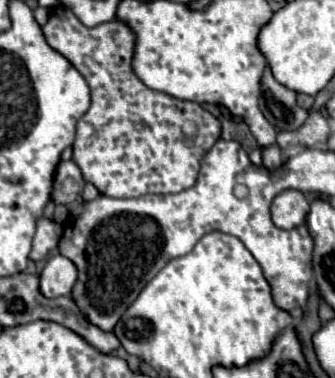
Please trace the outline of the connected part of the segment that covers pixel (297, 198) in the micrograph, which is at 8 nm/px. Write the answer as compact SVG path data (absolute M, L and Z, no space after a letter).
M285 190L275 196L271 204L271 220L277 228L293 230L305 224L309 214L309 200L299 190Z

